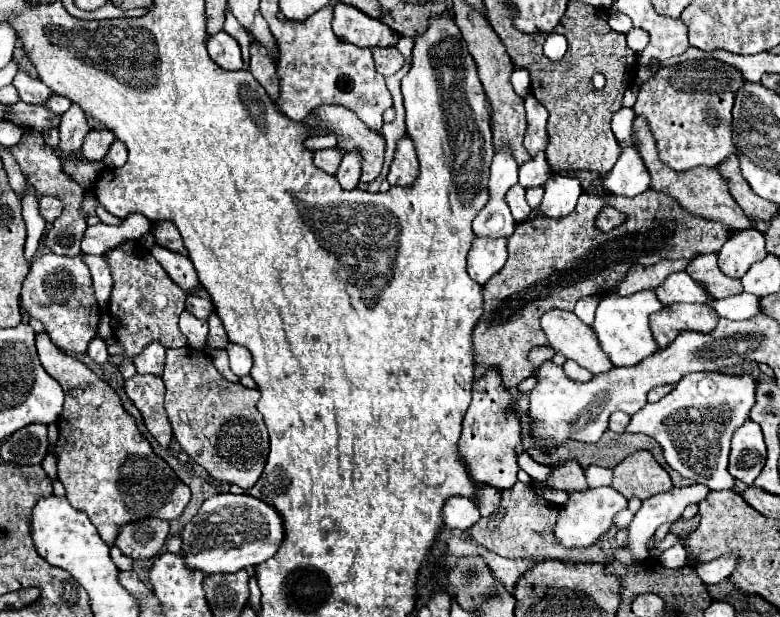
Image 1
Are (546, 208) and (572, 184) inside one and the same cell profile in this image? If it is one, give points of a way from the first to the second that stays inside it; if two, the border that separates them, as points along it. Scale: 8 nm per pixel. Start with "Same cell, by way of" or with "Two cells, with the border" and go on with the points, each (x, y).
Same cell, by way of (559, 200)

